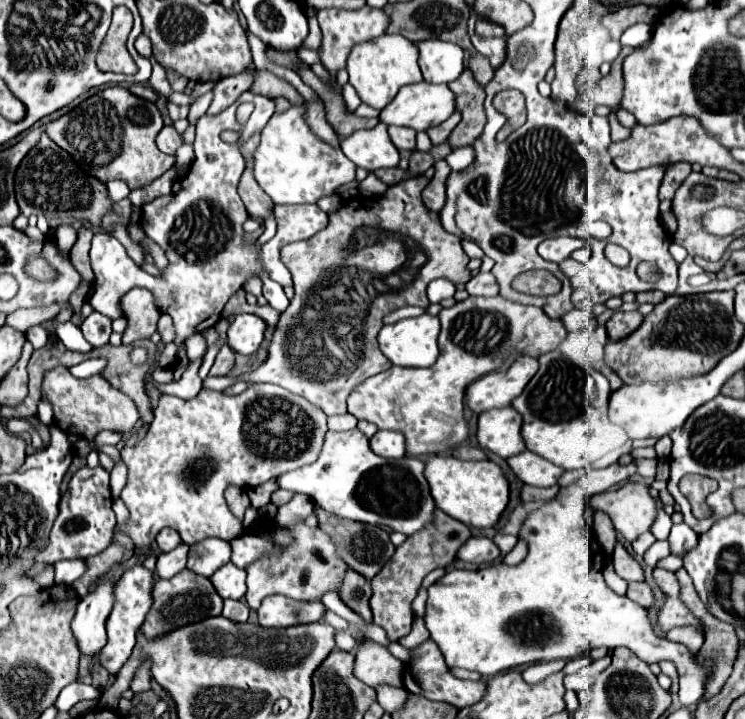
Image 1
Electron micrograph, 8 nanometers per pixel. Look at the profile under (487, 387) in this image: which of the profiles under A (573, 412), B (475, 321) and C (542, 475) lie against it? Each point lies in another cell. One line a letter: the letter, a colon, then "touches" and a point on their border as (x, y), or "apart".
A: touches (528, 382)
B: touches (477, 379)
C: apart

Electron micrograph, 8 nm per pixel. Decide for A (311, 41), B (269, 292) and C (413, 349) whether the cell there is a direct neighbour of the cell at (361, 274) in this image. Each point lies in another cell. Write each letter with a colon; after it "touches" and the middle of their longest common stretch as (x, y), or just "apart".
A: apart
B: touches (285, 308)
C: touches (379, 347)

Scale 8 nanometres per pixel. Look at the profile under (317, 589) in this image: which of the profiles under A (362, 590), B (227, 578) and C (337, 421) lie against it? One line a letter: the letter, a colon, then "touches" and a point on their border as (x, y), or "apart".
A: touches (342, 578)
B: touches (245, 581)
C: apart

